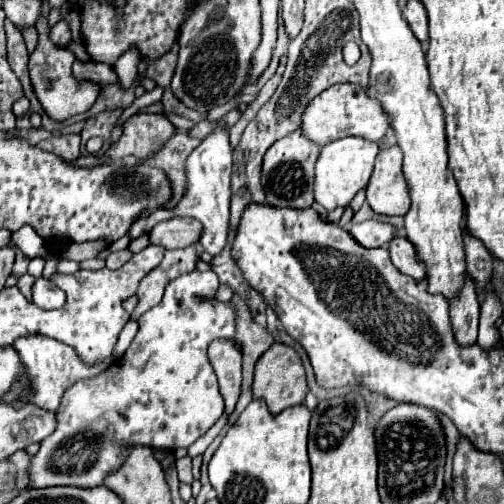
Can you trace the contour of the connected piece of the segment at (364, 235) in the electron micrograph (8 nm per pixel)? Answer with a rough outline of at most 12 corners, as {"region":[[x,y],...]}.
{"region":[[379,220],[349,226],[361,246],[379,248],[395,236],[395,226]]}

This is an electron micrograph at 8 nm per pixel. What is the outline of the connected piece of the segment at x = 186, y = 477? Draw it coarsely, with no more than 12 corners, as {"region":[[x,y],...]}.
{"region":[[188,455],[176,460],[181,483],[191,485],[192,458]]}

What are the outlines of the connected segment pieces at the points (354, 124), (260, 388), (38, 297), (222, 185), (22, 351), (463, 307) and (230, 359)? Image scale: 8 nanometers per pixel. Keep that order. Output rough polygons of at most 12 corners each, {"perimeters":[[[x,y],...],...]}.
{"perimeters":[[[357,84],[309,100],[301,130],[317,146],[381,140],[389,118]],[[273,344],[253,376],[271,414],[309,392],[297,352]],[[37,278],[33,304],[57,310],[65,304],[65,292],[51,280]],[[227,126],[187,160],[185,196],[137,220],[131,238],[173,214],[201,220],[201,248],[217,256],[229,232],[233,168]],[[47,336],[13,342],[31,378],[29,402],[57,410],[69,384],[115,360],[85,364]],[[475,280],[451,304],[451,324],[459,344],[473,344],[479,326]],[[229,338],[209,344],[225,412],[241,390],[241,350]]]}

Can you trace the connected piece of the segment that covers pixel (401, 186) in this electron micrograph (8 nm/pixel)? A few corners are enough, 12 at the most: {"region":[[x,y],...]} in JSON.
{"region":[[399,146],[381,150],[367,184],[379,214],[403,216],[409,192]]}

